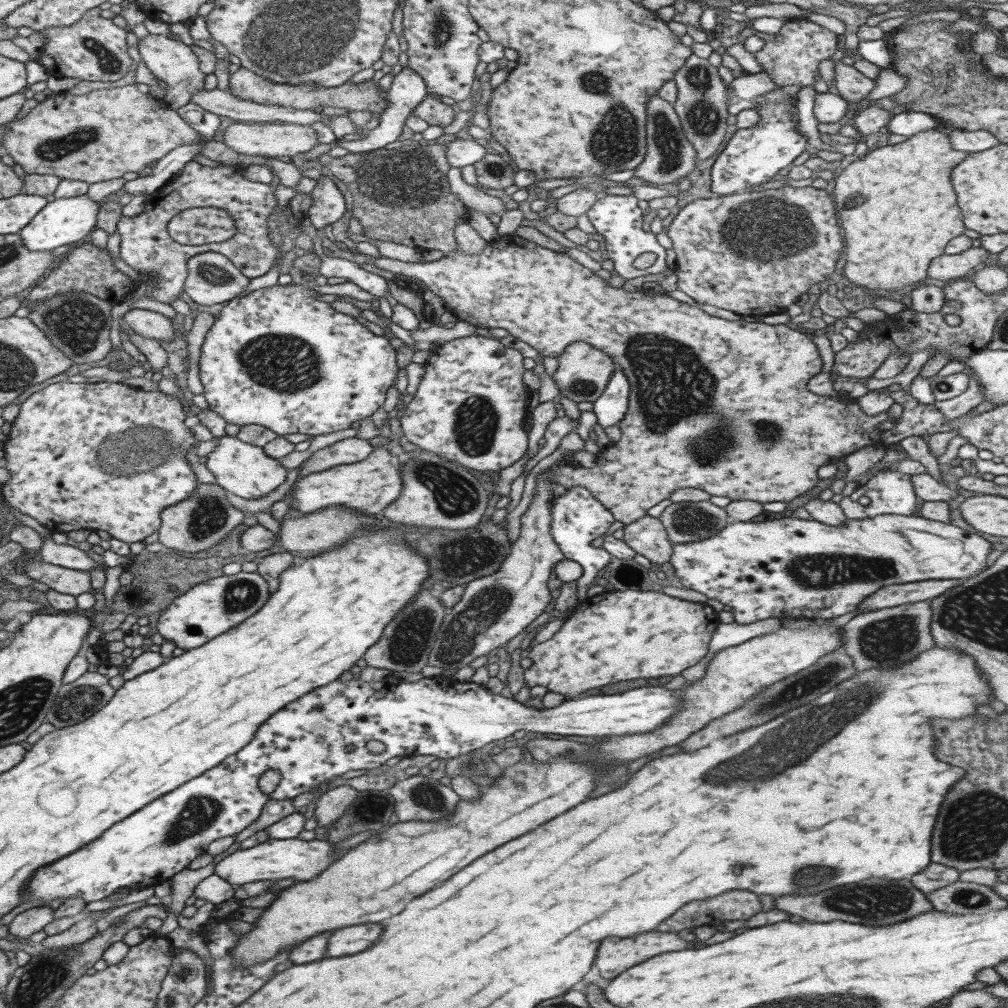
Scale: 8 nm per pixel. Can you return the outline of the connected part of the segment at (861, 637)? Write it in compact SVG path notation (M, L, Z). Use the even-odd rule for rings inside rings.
M930 600L867 613L852 618L840 630L843 638L843 650L853 658L855 669L858 671L900 666L935 645L935 640L930 634L933 613Z

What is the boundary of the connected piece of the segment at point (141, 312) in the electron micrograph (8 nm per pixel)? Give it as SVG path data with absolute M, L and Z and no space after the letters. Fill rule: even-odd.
M147 309L129 310L122 317L122 323L127 330L144 338L155 338L159 342L160 340L172 340L176 327L164 314Z

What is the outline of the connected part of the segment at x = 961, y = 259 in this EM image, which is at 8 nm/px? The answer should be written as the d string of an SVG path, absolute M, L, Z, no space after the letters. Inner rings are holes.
M972 247L957 255L943 254L930 261L927 275L936 280L955 281L967 278L988 257L989 252L982 247Z

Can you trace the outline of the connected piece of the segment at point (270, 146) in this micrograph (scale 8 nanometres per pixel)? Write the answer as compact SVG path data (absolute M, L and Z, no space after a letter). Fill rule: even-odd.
M237 123L228 126L221 132L221 136L224 140L223 144L226 144L228 149L260 160L265 157L270 157L270 160L282 156L294 157L300 153L307 153L320 144L318 134L311 126L289 123Z

